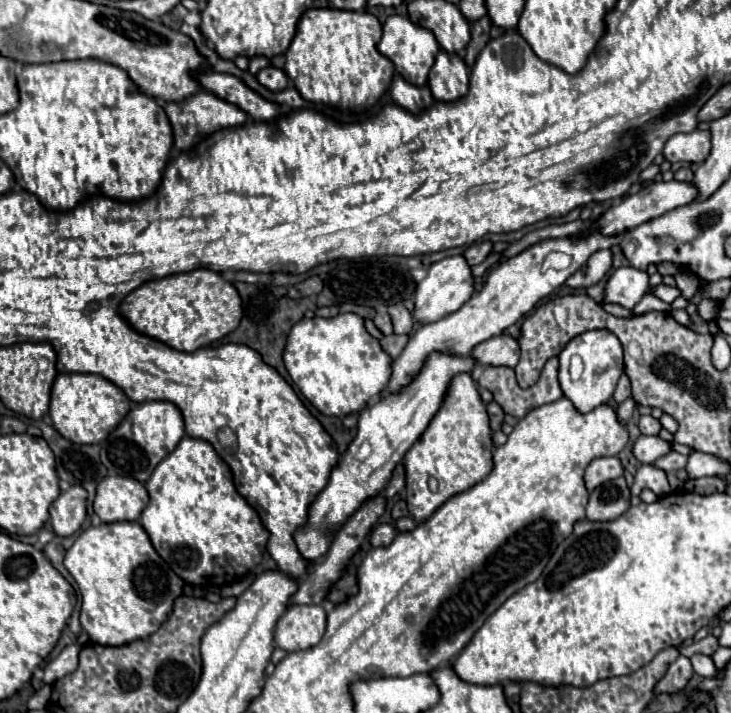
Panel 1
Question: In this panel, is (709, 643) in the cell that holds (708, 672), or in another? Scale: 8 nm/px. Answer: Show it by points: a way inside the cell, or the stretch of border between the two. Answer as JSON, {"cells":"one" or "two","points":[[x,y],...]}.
{"cells":"two","points":[[689,657],[692,657],[694,654],[699,653],[712,657]]}

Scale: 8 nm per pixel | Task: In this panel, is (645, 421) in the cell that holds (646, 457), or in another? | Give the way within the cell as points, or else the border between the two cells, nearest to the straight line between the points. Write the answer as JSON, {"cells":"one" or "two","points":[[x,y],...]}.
{"cells":"two","points":[[642,435],[659,435]]}

